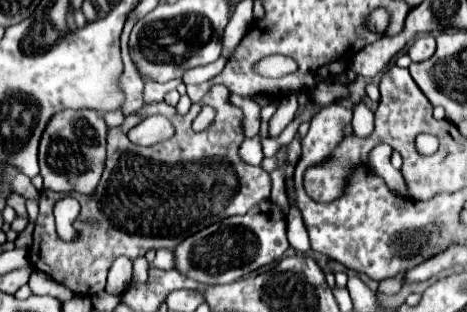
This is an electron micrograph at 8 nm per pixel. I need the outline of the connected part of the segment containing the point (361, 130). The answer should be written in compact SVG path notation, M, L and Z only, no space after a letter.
M365 103L357 105L357 119L351 119L357 137L369 137L373 133L373 113Z

